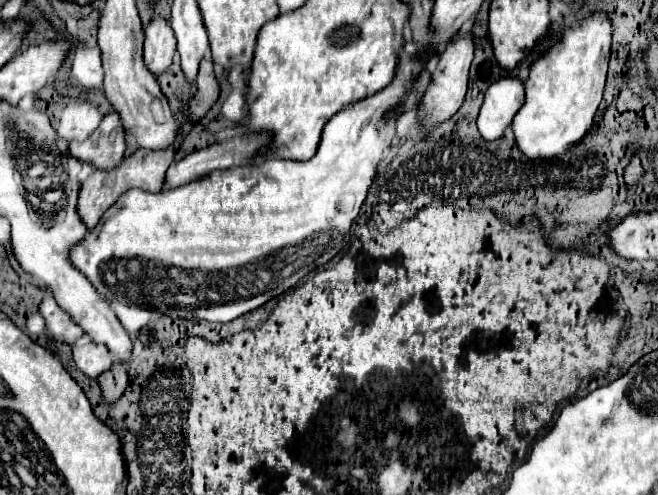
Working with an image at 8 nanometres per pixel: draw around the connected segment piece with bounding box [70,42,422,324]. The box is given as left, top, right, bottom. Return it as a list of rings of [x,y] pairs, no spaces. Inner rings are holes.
[[[408,42],[400,54],[400,70],[396,74],[396,78],[392,80],[392,84],[388,88],[384,88],[382,92],[378,92],[376,96],[370,96],[366,100],[362,100],[360,104],[352,104],[344,110],[340,110],[336,116],[332,116],[332,120],[326,124],[324,132],[322,132],[322,140],[320,146],[316,150],[316,156],[312,156],[312,160],[308,162],[300,162],[300,160],[284,160],[284,158],[270,158],[258,166],[240,166],[240,168],[228,168],[228,170],[214,170],[210,172],[206,178],[198,180],[198,182],[190,182],[178,188],[164,188],[156,194],[132,188],[130,192],[126,192],[124,196],[120,196],[120,200],[100,218],[100,224],[88,234],[88,242],[80,242],[70,250],[70,262],[88,276],[88,280],[94,284],[94,288],[106,296],[106,298],[116,298],[122,304],[130,304],[130,306],[138,306],[138,308],[146,308],[146,310],[158,310],[162,314],[168,314],[172,318],[188,318],[188,320],[206,320],[206,322],[230,322],[246,312],[252,312],[256,308],[260,308],[262,304],[266,304],[268,300],[284,294],[286,290],[290,290],[292,286],[298,284],[300,278],[304,278],[310,270],[326,264],[330,258],[334,258],[340,250],[344,250],[344,246],[350,240],[350,226],[352,220],[358,216],[358,210],[366,198],[366,192],[376,176],[376,162],[382,156],[382,152],[394,142],[396,138],[396,118],[384,120],[382,114],[386,114],[388,110],[394,110],[400,102],[400,98],[406,94],[406,90],[412,86],[416,74],[420,72],[422,64],[418,62],[418,50],[412,42]]]

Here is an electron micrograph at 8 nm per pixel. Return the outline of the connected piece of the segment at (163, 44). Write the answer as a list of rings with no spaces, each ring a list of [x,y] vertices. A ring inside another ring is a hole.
[[[156,18],[148,24],[146,40],[144,40],[144,64],[154,74],[160,76],[166,72],[172,64],[174,50],[176,50],[176,38],[170,28],[170,24],[162,18]]]

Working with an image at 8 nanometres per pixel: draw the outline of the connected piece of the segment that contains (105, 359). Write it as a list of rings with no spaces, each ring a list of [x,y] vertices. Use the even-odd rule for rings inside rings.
[[[84,344],[84,346],[72,346],[74,362],[78,370],[82,370],[90,378],[98,378],[102,372],[106,372],[112,364],[112,354],[104,344]]]

